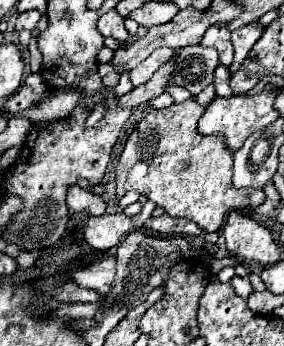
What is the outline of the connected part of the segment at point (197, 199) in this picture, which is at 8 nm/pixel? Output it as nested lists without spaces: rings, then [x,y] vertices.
[[[190,97],[184,103],[174,103],[172,107],[166,109],[148,109],[146,117],[128,135],[126,147],[120,155],[116,167],[116,197],[120,199],[128,191],[138,191],[142,195],[148,195],[148,199],[154,201],[158,207],[164,207],[168,215],[188,217],[204,231],[218,231],[222,221],[226,219],[226,213],[230,213],[232,209],[262,205],[266,199],[264,189],[254,189],[254,187],[236,189],[232,185],[232,153],[226,147],[226,139],[222,139],[222,135],[198,133],[196,123],[202,113],[204,113],[202,105],[196,101],[196,97]]]

